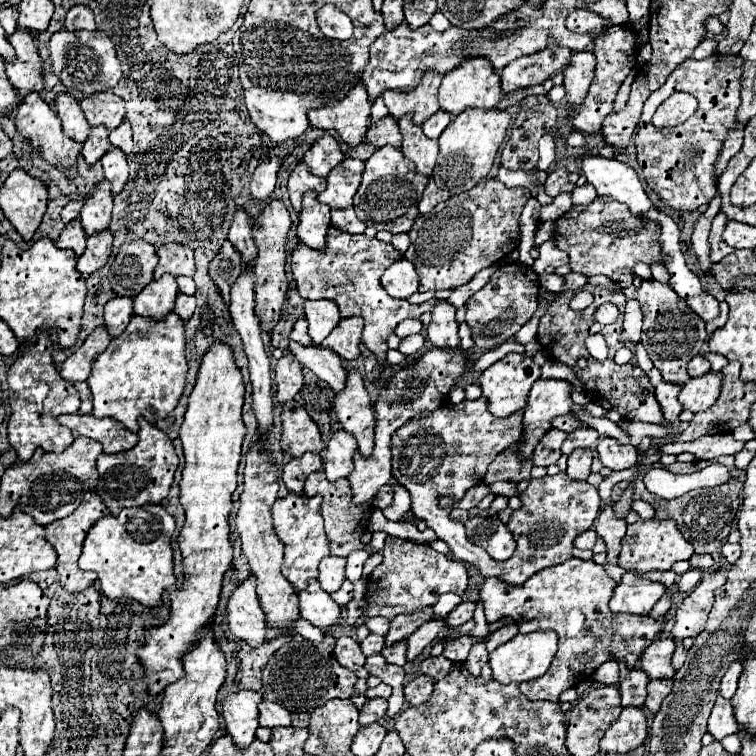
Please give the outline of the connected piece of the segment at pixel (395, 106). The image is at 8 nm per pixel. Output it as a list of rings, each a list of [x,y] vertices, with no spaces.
[[[426,72],[426,76],[422,76],[422,82],[418,84],[418,88],[410,90],[410,92],[394,92],[394,90],[386,90],[382,94],[390,116],[394,120],[398,120],[404,114],[412,114],[414,124],[422,124],[426,118],[430,118],[440,106],[438,106],[438,86],[442,82],[442,74],[438,72]]]

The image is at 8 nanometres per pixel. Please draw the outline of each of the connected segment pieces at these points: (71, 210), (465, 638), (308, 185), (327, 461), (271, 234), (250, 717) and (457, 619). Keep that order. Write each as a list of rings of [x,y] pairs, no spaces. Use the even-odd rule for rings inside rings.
[[[72,200],[72,202],[68,202],[64,206],[64,210],[62,210],[62,222],[68,224],[74,218],[78,218],[80,216],[80,210],[82,210],[82,204],[84,204],[84,200]]]
[[[460,634],[456,638],[448,638],[444,642],[444,656],[450,662],[464,662],[468,658],[470,648],[476,644],[478,640],[472,634]]]
[[[298,162],[298,166],[292,170],[292,174],[290,174],[290,178],[288,178],[288,194],[290,194],[292,208],[294,208],[296,212],[302,210],[302,194],[304,194],[306,190],[322,192],[324,188],[326,188],[326,178],[314,176],[304,162]]]
[[[338,430],[332,434],[326,454],[324,454],[324,472],[330,482],[338,478],[346,478],[354,470],[352,456],[356,452],[356,440],[344,430]]]
[[[272,200],[268,202],[260,216],[254,220],[254,242],[258,246],[258,258],[256,258],[256,306],[254,306],[254,314],[258,316],[262,328],[266,332],[272,332],[274,324],[280,320],[280,310],[282,304],[286,302],[286,294],[288,294],[288,282],[286,282],[286,234],[292,226],[290,214],[286,210],[286,206],[282,204],[282,200]]]
[[[242,690],[228,694],[222,700],[222,718],[226,732],[234,738],[240,748],[246,748],[256,738],[258,728],[258,704],[262,696],[254,690]]]
[[[464,598],[464,600],[446,616],[446,624],[448,624],[448,626],[462,626],[464,622],[472,620],[474,608],[476,608],[476,602],[470,600],[470,598]]]

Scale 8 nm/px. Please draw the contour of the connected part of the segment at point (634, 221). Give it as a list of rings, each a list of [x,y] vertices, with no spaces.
[[[600,196],[588,206],[572,206],[556,218],[554,242],[560,250],[568,252],[572,272],[580,272],[584,276],[604,274],[622,284],[622,288],[632,286],[636,262],[644,262],[648,266],[666,262],[662,260],[662,250],[658,248],[658,224],[654,224],[654,220],[634,216],[626,204],[610,200],[608,196]]]

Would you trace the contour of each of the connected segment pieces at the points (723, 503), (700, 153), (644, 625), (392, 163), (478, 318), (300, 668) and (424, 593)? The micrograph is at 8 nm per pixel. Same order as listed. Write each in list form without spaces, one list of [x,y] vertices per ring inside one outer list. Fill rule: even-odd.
[[[722,456],[720,458],[722,464],[726,464],[734,476],[730,482],[718,486],[718,488],[708,488],[708,490],[696,490],[692,494],[680,496],[676,500],[660,500],[658,496],[650,494],[644,484],[642,484],[642,476],[636,478],[636,488],[634,488],[634,500],[644,500],[648,504],[654,506],[656,510],[656,518],[674,518],[678,524],[678,530],[682,532],[682,536],[694,546],[694,550],[698,554],[712,554],[718,548],[722,548],[722,544],[726,542],[730,530],[732,530],[732,522],[736,516],[736,508],[740,504],[740,488],[742,488],[742,478],[744,472],[734,468],[734,456]],[[742,474],[742,478],[740,478]]]
[[[712,54],[704,60],[686,60],[674,74],[668,76],[664,86],[650,94],[644,102],[642,118],[634,134],[638,164],[644,172],[646,184],[660,196],[660,200],[676,210],[696,210],[716,196],[714,164],[720,154],[728,130],[736,124],[736,110],[740,106],[740,76],[744,60],[740,56]],[[688,92],[698,100],[698,110],[674,128],[654,128],[652,116],[668,94]]]
[[[570,558],[564,564],[544,568],[520,586],[506,584],[498,578],[484,578],[480,586],[480,600],[484,604],[488,624],[500,618],[512,618],[522,634],[546,628],[558,632],[558,652],[548,672],[538,680],[520,684],[520,692],[528,700],[558,702],[558,696],[564,690],[588,680],[606,660],[624,662],[630,670],[634,670],[640,654],[662,632],[664,618],[610,612],[608,602],[616,586],[618,582],[608,578],[602,566],[594,564],[592,560],[584,562],[578,558]]]
[[[384,146],[378,148],[368,160],[362,174],[362,184],[354,196],[356,216],[376,230],[388,230],[392,234],[410,232],[414,220],[418,218],[418,202],[428,184],[428,178],[414,172],[414,164],[406,160],[400,148]]]
[[[524,264],[516,266],[504,266],[494,272],[494,276],[488,280],[488,284],[478,290],[468,302],[466,322],[472,328],[472,338],[476,348],[480,350],[492,350],[498,348],[498,344],[510,340],[536,312],[538,308],[538,274]]]
[[[324,634],[322,642],[318,644],[310,640],[292,640],[276,650],[262,670],[264,698],[284,706],[292,714],[312,712],[328,700],[338,698],[338,674],[342,674],[342,666],[334,658],[334,644],[336,638]]]
[[[392,538],[390,544],[384,546],[382,564],[376,566],[374,572],[368,576],[368,588],[366,588],[368,608],[364,616],[356,620],[356,626],[362,626],[372,616],[384,616],[392,620],[398,614],[414,612],[424,606],[434,606],[440,594],[454,592],[462,596],[466,588],[468,588],[468,570],[462,562],[456,562],[432,550],[428,544],[416,544],[412,540]]]

